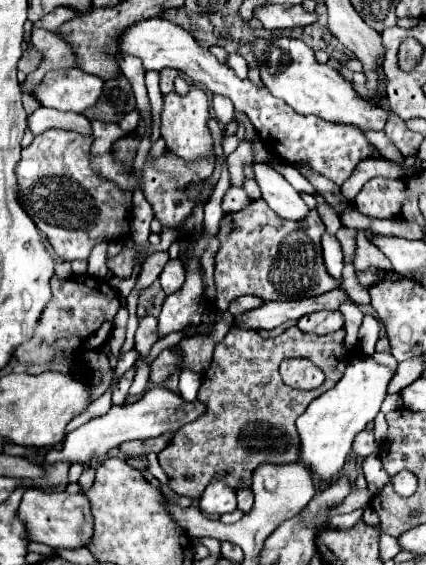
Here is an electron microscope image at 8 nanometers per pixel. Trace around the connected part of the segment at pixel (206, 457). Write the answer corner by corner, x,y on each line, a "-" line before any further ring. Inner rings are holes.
231,328
229,334
217,344
215,348
215,356
213,362
209,366
209,370
205,372
203,384
199,388
197,400
201,400
201,404
205,404
205,412
201,414
201,418
185,424
185,428
179,428
171,442
167,444
165,450
159,452
159,464
161,468
167,472
167,476
173,480
169,486
181,494
181,496
201,496
201,492
205,490
205,486
209,484
209,480
213,476
225,480
225,484
229,484
231,488
237,488
243,480
243,484
251,484
251,472
263,464
289,464
297,460
297,452
299,452
299,436
295,430
295,420
305,412
307,404
321,396
325,390
333,388
349,360
351,360
351,352
359,352
359,350
349,350
345,348
345,330
337,330
337,332
329,332
323,336
315,336
315,334
305,334
299,328
289,328
285,330
281,336
277,338
261,338
255,330
243,330
243,328
-
289,356
299,356
299,358
307,358
311,360
319,368
325,370
325,382
321,388
305,392
305,390
297,390
287,386
281,376
279,376
279,364
283,358

